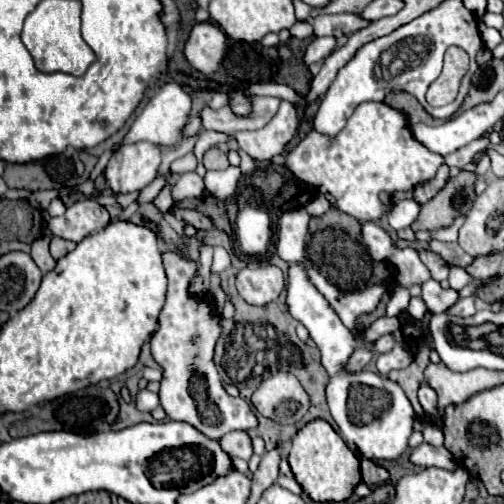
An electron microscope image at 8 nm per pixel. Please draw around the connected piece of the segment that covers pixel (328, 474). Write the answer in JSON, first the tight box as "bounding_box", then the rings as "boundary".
{"bounding_box":[288,419,360,501],"boundary":[[[312,419],[296,433],[288,453],[288,463],[296,481],[314,501],[346,501],[360,483],[360,459],[324,419]]]}

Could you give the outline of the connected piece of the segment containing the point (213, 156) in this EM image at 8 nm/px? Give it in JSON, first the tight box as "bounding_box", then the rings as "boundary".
{"bounding_box":[204,147,228,169],"boundary":[[[210,147],[206,153],[204,153],[204,167],[206,169],[226,169],[228,167],[228,159],[226,159],[226,153],[220,151],[218,147]]]}

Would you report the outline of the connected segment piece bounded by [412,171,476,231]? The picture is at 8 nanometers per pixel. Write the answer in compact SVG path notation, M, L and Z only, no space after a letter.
M462 171L458 177L450 179L444 189L432 201L420 205L420 215L412 223L414 231L420 229L442 229L450 227L454 219L462 213L468 213L476 195L474 195L474 173Z

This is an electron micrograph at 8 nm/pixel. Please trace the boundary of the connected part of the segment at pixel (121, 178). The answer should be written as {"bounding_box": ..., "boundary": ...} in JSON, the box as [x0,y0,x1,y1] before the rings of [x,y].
{"bounding_box":[104,141,160,193],"boundary":[[[148,141],[122,145],[108,161],[104,175],[118,193],[134,193],[154,181],[160,167],[160,149]]]}

